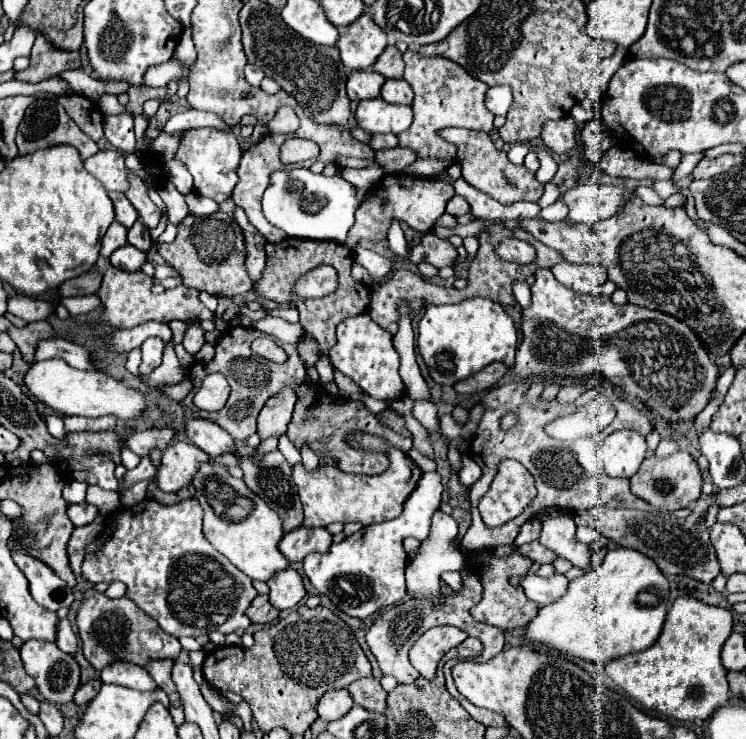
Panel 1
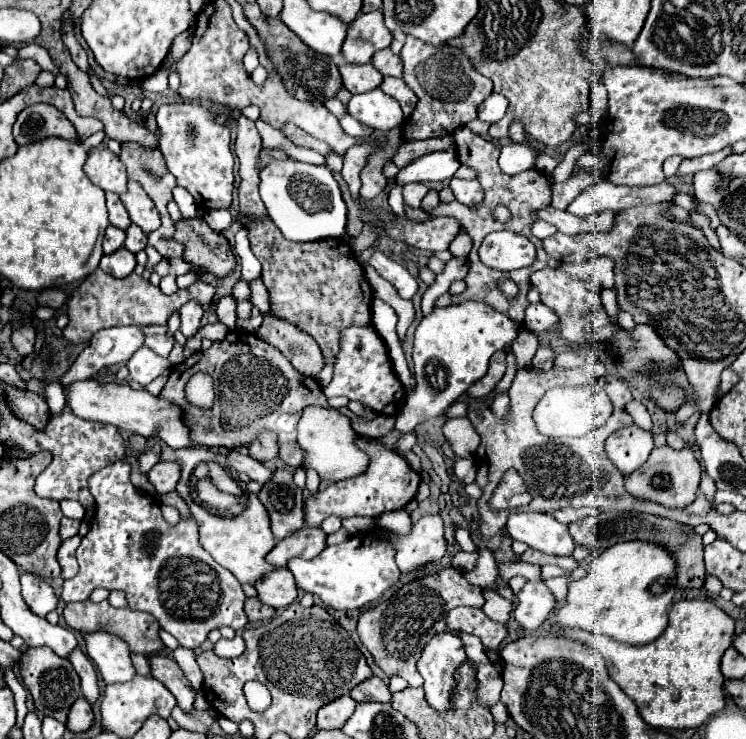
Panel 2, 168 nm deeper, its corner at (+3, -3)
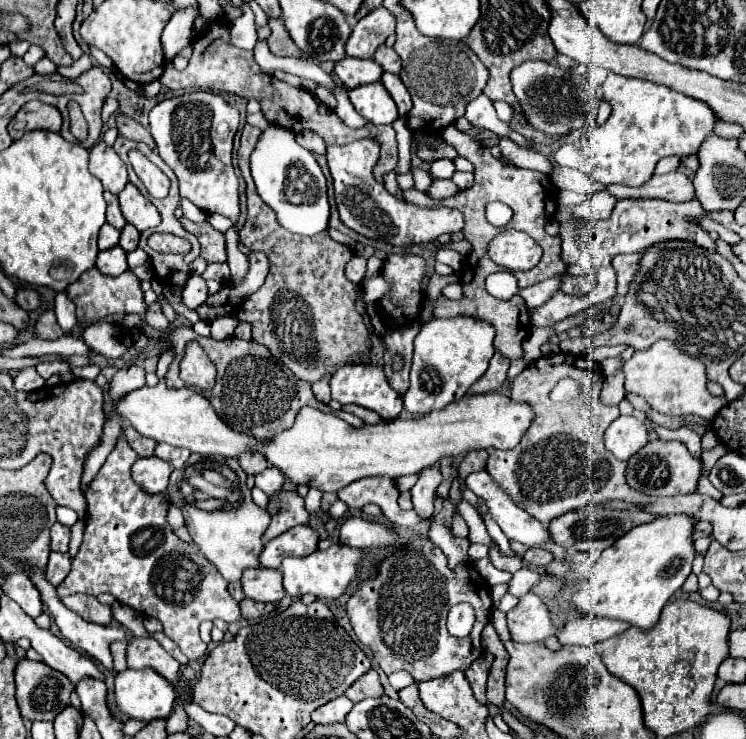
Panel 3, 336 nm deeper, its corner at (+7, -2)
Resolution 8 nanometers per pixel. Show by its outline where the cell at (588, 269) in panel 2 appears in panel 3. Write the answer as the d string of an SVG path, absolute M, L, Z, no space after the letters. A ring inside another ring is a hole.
M616 255L612 257L612 267L618 275L616 293L624 295L628 289L628 281L632 281L632 273L636 273L636 255Z

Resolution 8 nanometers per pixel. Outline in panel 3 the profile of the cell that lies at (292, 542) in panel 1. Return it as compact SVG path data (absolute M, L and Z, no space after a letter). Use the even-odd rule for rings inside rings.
M298 525L290 531L282 533L280 537L268 541L260 555L260 565L268 569L278 569L282 559L288 555L306 557L318 549L320 535L310 525Z

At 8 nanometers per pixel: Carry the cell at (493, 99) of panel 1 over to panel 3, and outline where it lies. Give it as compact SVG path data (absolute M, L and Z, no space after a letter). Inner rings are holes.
M480 95L476 97L472 103L468 103L466 107L466 115L464 115L476 129L488 129L500 137L508 137L512 139L514 143L518 145L526 145L528 139L524 139L520 133L516 133L514 129L510 129L510 125L502 123L498 117L496 117L496 109L492 105L492 101L486 97L486 95Z

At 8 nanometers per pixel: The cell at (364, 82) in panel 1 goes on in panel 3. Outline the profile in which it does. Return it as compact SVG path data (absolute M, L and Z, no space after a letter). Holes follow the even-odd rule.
M354 57L338 61L334 71L346 89L356 89L360 85L380 81L384 73L374 59L354 59Z

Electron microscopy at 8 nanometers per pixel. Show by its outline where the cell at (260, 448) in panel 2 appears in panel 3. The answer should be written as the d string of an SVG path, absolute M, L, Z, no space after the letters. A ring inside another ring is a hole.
M242 453L242 455L238 457L238 461L240 461L240 467L242 467L246 473L250 473L250 475L256 475L256 473L260 473L264 467L268 467L268 461L266 461L266 457L264 457L262 453Z

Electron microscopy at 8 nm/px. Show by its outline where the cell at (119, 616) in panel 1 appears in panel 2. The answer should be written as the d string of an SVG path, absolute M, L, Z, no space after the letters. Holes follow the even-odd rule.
M82 600L82 602L76 602L76 604L66 604L64 612L62 612L66 624L74 630L84 630L84 632L94 632L94 630L106 630L106 632L112 632L120 638L124 638L130 646L132 652L136 654L158 654L162 652L164 644L158 636L158 630L160 630L160 624L156 622L156 618L152 618L152 614L144 614L144 612L136 612L136 610L130 610L130 608L114 608L110 606L108 602L92 602L92 600Z

